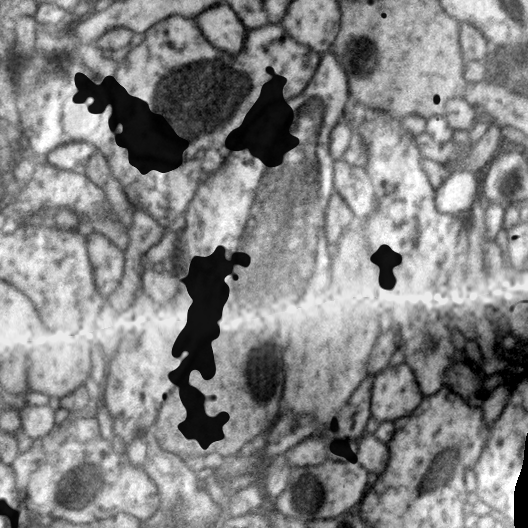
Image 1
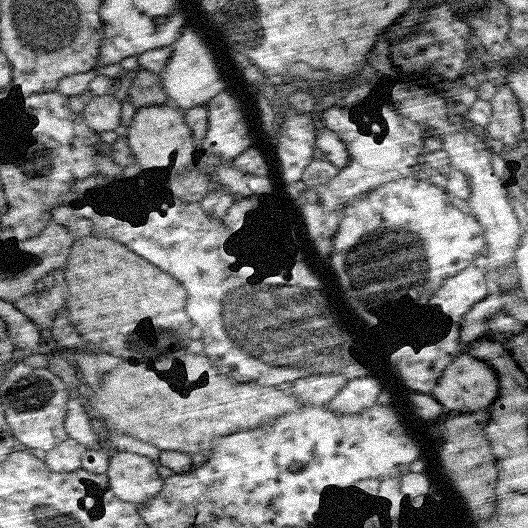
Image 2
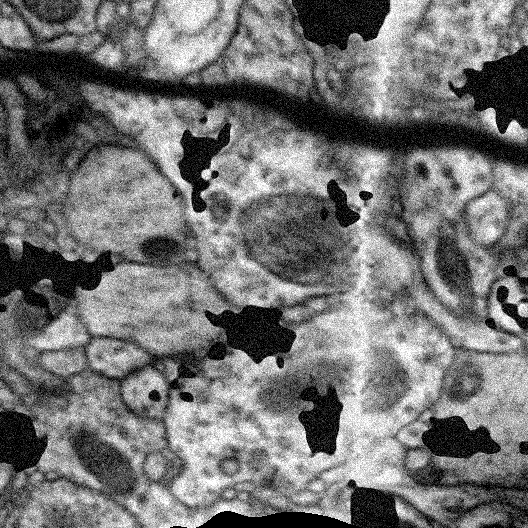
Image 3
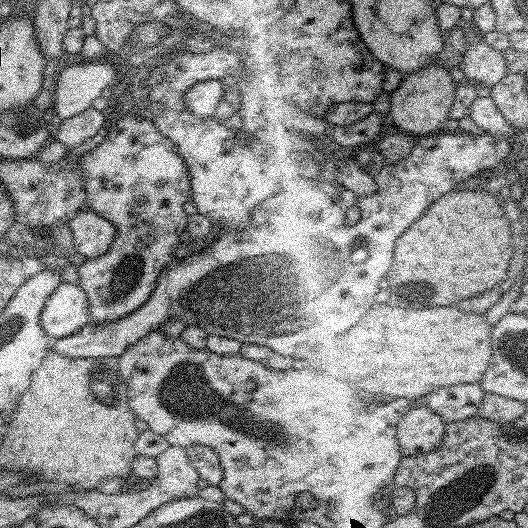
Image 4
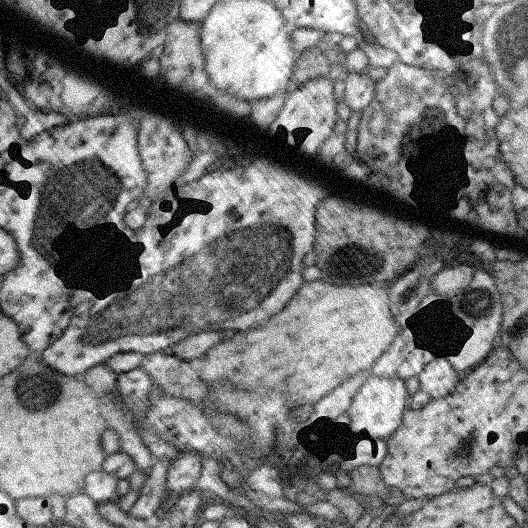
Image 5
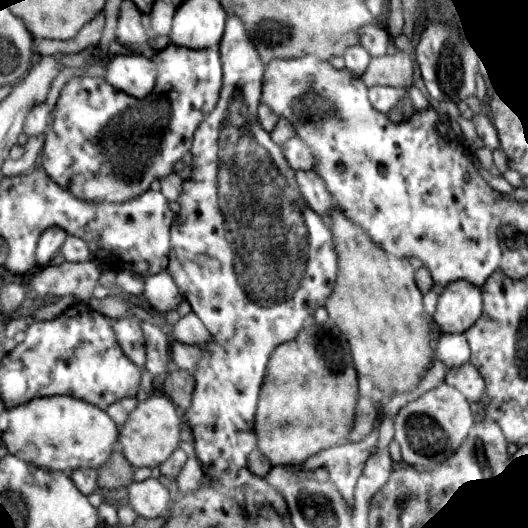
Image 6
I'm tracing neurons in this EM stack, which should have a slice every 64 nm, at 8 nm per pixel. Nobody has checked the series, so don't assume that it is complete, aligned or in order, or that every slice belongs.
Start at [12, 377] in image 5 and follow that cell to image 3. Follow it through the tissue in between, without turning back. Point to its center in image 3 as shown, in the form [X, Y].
[494, 423]

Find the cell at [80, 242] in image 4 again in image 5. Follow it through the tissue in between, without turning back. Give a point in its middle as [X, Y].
[0, 251]

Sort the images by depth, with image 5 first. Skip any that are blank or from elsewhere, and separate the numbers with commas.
5, 1, 2, 6, 4, 3

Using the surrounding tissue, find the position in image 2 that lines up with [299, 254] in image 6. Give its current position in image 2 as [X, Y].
[261, 351]

